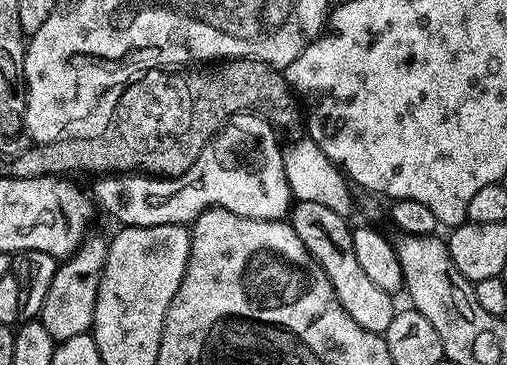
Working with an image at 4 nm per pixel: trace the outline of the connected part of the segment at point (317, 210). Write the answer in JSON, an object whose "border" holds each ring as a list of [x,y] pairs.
{"border":[[[295,202],[289,210],[289,221],[293,232],[307,249],[308,255],[313,259],[314,265],[323,271],[323,275],[331,283],[335,292],[335,299],[343,311],[361,326],[374,334],[386,335],[389,324],[395,319],[396,310],[391,303],[392,295],[388,291],[377,288],[357,258],[353,256],[351,247],[351,230],[347,226],[348,219],[342,214],[330,211],[322,204],[309,204],[308,202]]]}

